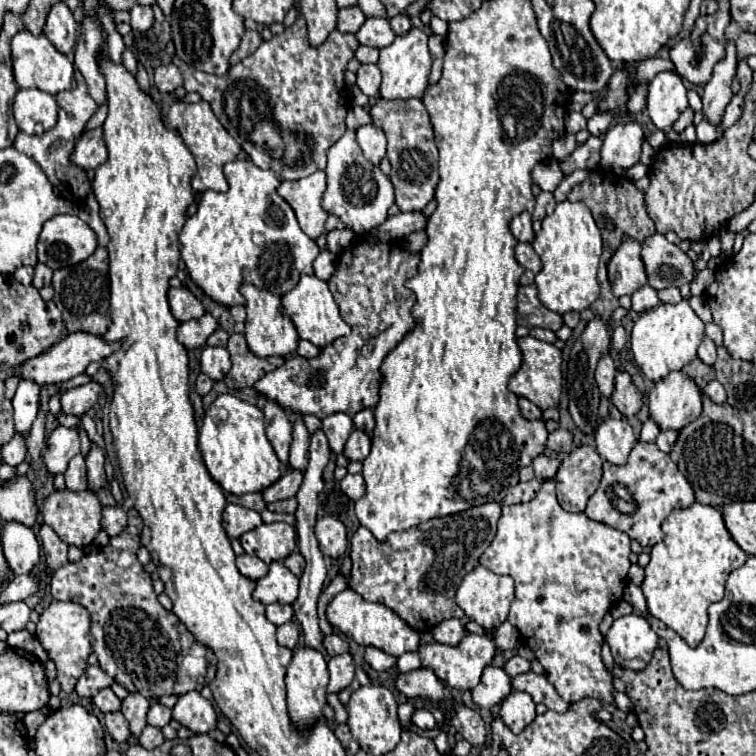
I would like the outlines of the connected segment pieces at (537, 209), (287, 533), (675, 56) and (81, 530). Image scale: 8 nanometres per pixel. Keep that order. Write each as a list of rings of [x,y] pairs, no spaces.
[[[540,192],[538,198],[536,198],[536,206],[534,206],[534,212],[532,212],[532,218],[534,220],[542,220],[544,216],[548,216],[550,212],[554,212],[554,196],[550,192]]]
[[[286,522],[262,524],[240,538],[246,554],[258,556],[266,564],[284,560],[296,548],[296,530]]]
[[[718,10],[710,16],[704,16],[704,30],[702,30],[702,18],[700,18],[700,20],[696,20],[694,30],[690,32],[688,38],[682,38],[680,42],[670,46],[670,60],[674,62],[678,76],[688,80],[690,84],[706,84],[710,80],[714,64],[718,60],[722,60],[722,56],[724,56],[724,48],[726,48],[724,30],[726,30],[728,22],[730,22],[730,14]]]
[[[58,490],[46,498],[42,516],[66,544],[88,546],[100,530],[102,504],[92,490]]]

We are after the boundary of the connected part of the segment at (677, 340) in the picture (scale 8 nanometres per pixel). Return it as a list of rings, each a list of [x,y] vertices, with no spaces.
[[[680,300],[678,304],[658,304],[652,310],[646,310],[640,314],[632,328],[632,354],[636,364],[640,366],[642,374],[652,380],[660,382],[668,376],[672,370],[684,368],[694,356],[696,348],[704,338],[704,322],[696,316],[696,312],[690,308],[688,300]]]

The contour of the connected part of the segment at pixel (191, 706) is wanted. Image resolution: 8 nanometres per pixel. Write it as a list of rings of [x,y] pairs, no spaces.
[[[188,692],[178,696],[172,718],[196,734],[204,734],[216,728],[214,706],[200,692]]]

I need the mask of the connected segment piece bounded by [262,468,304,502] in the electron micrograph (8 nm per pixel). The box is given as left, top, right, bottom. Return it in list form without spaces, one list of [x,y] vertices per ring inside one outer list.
[[[288,468],[280,480],[276,480],[270,488],[266,488],[262,492],[264,500],[266,502],[274,502],[274,500],[284,500],[284,498],[290,498],[290,496],[296,496],[296,492],[300,490],[302,486],[302,480],[304,480],[304,474],[296,468]]]

